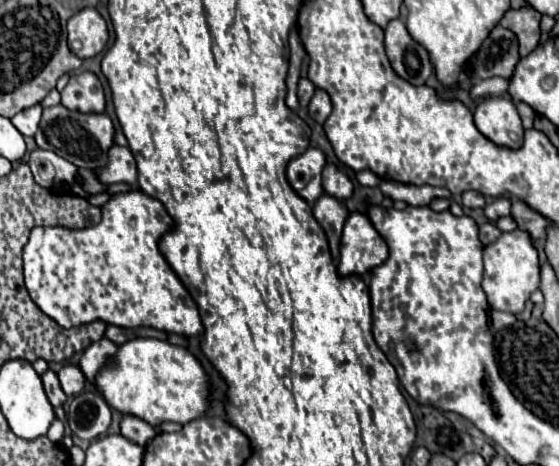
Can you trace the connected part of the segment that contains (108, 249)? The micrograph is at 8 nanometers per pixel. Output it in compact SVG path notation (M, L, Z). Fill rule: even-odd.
M142 190L116 194L102 206L100 224L86 230L68 230L60 226L34 228L24 246L24 280L34 304L58 322L62 328L78 328L102 320L120 328L150 326L182 336L202 336L204 326L196 302L188 296L168 262L158 250L158 240L172 230L174 220L164 206Z

